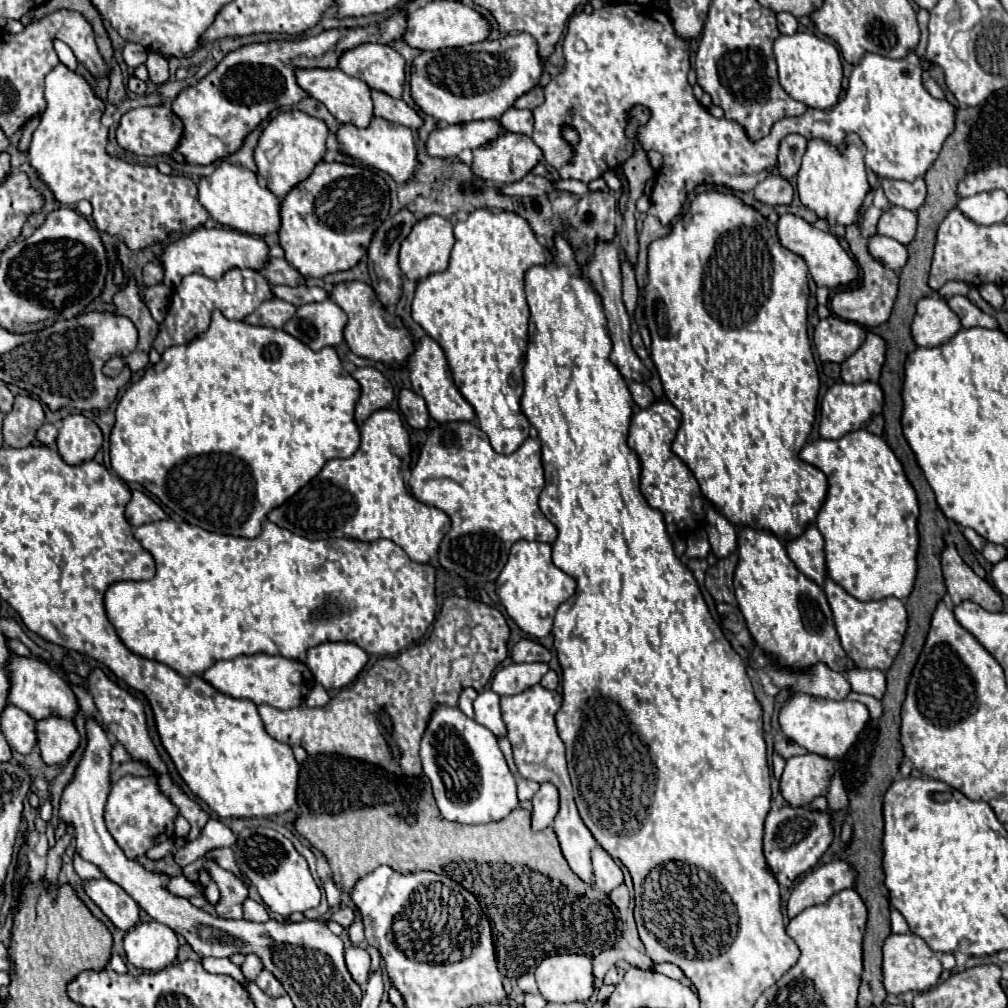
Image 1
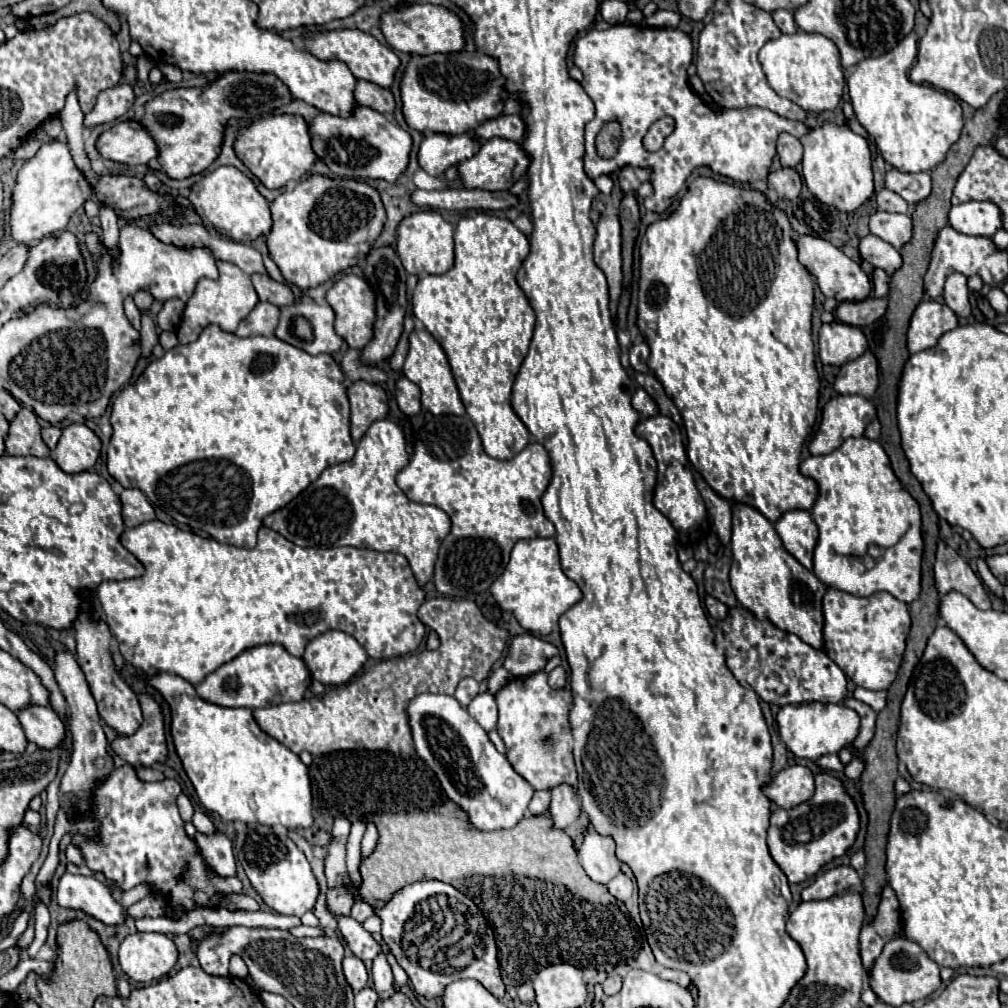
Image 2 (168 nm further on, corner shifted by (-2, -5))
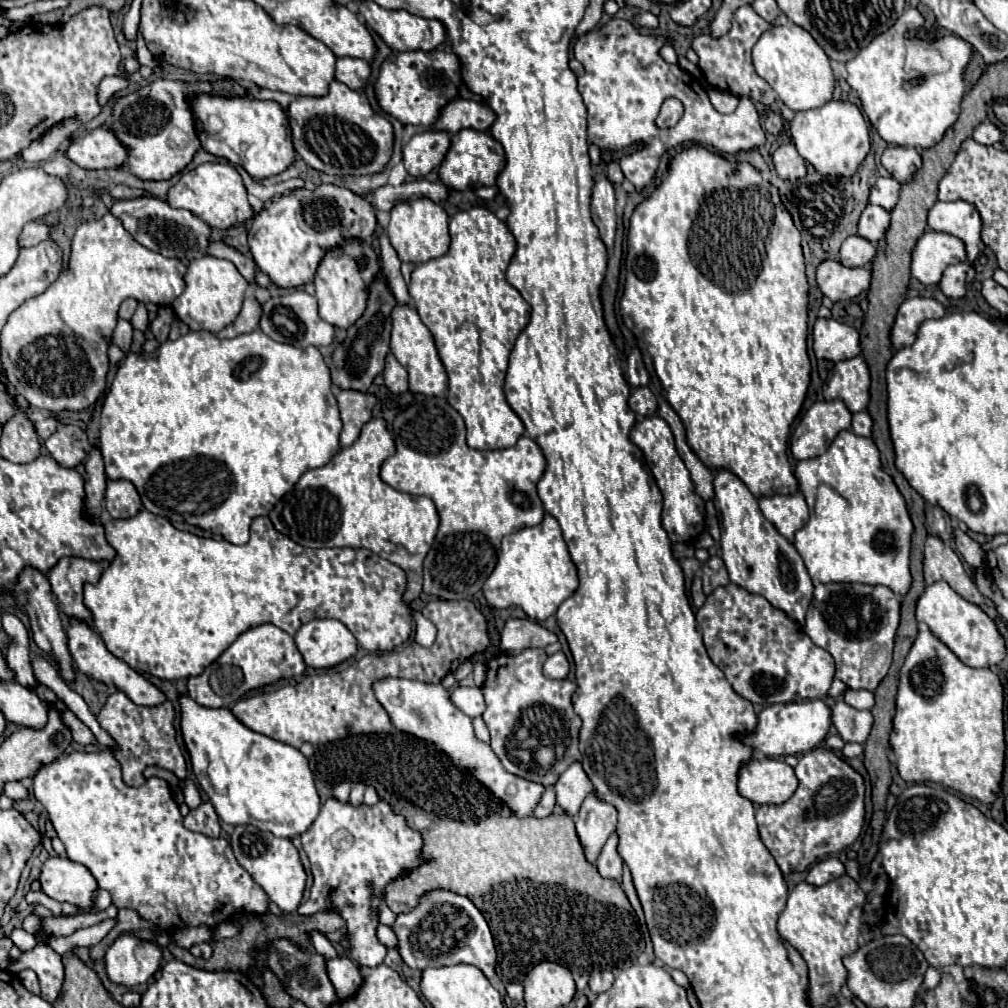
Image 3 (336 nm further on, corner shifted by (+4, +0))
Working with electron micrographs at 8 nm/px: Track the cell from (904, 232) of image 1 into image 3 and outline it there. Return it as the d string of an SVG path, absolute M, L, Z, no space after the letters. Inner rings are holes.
M869 203L859 219L859 235L871 243L877 243L889 229L889 215L891 213L887 209Z

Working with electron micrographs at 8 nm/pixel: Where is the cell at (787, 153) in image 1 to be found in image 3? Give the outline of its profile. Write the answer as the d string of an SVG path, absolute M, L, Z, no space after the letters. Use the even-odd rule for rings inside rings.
M769 113L769 115L765 115L765 129L771 133L771 135L781 135L781 131L783 131L783 121L781 121L781 117L779 115L775 115L775 113Z

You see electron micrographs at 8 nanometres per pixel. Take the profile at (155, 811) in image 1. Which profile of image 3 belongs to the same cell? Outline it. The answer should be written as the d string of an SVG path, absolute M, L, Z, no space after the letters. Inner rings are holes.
M103 749L99 753L71 753L67 757L61 757L57 761L53 761L51 765L45 765L37 771L37 775L33 777L33 791L35 791L35 797L37 801L45 807L45 811L49 813L49 819L57 831L57 837L63 841L65 849L67 849L67 857L75 863L81 863L85 865L91 875L95 877L97 885L101 889L107 889L111 895L113 895L113 903L121 909L121 907L127 907L127 909L135 909L139 911L141 917L157 923L159 927L187 927L187 925L199 925L199 923L207 923L209 927L215 927L219 925L221 921L227 921L235 915L235 911L245 911L245 913L263 913L267 909L267 895L265 891L251 879L251 875L235 861L235 856L231 849L231 846L223 837L219 839L209 839L201 833L193 833L189 829L183 827L183 817L179 813L179 805L175 803L173 795L171 795L171 789L167 785L167 781L163 779L157 779L157 777L151 777L151 789L147 785L141 785L141 787L129 787L125 785L125 781L121 779L121 765L117 763L117 759L113 757L113 753L109 749Z

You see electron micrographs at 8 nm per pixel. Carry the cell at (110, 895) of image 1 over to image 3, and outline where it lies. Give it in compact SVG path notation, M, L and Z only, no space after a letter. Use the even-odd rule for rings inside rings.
M49 857L41 869L39 881L45 895L71 903L81 911L95 909L97 881L81 863L63 857Z

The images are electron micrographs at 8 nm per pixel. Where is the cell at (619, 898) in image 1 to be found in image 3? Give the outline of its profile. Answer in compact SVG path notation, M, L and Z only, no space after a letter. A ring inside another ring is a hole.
M613 833L607 839L607 843L605 843L605 847L603 847L603 851L601 851L599 859L597 859L597 871L605 879L621 881L621 867L623 867L623 859L617 853L617 835Z

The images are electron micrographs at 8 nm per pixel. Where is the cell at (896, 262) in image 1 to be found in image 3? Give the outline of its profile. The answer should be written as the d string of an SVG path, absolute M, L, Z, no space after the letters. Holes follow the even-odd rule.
M851 235L841 245L839 261L847 267L863 267L865 263L873 261L873 255L877 255L877 247L869 243L867 239L861 239L859 235Z

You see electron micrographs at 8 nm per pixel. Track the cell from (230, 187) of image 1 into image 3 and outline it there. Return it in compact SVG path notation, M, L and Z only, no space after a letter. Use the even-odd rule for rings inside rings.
M203 163L193 171L185 171L181 179L169 189L167 203L171 207L181 207L201 217L211 229L245 227L253 221L255 209L247 201L247 189L241 175L231 163Z

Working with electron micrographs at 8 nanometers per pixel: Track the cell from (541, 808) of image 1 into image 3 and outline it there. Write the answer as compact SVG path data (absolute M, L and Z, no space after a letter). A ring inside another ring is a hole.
M573 763L567 771L563 771L555 783L557 805L569 815L575 817L581 809L583 799L593 791L591 781L581 769L581 763Z

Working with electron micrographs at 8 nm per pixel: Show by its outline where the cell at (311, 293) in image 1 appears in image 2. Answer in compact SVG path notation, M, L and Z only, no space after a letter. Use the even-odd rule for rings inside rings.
M251 274L251 282L253 282L253 288L255 288L259 300L267 300L267 302L279 306L279 308L287 306L287 304L293 304L293 302L299 300L291 292L291 288L287 284L275 282L269 276L265 276L265 274Z

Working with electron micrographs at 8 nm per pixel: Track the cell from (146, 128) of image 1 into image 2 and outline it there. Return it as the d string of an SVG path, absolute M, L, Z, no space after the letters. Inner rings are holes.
M135 120L119 122L113 128L101 132L97 138L97 150L105 160L121 162L127 166L135 164L147 164L157 156L155 142Z

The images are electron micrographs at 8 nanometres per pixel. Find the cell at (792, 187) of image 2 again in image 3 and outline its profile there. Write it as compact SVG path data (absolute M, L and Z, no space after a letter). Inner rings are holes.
M791 143L781 145L773 153L773 165L775 165L779 177L785 179L785 181L797 181L797 179L805 177L805 171L807 171L805 159L799 157L795 145L791 145Z

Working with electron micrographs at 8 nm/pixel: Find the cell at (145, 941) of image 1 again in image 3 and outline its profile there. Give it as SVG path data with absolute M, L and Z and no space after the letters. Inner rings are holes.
M121 935L105 953L105 969L113 983L133 987L145 983L163 961L163 949L155 941Z

